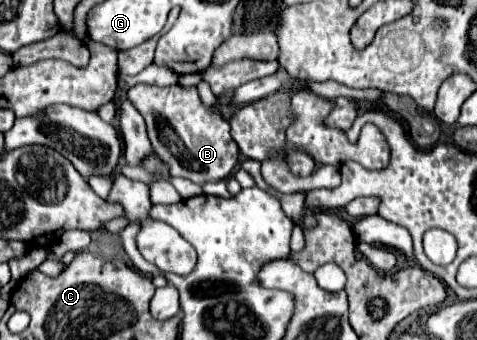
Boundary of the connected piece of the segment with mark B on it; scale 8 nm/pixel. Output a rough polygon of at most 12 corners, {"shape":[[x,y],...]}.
{"shape":[[136,84],[170,176],[196,184],[230,176],[230,124],[196,88]]}

